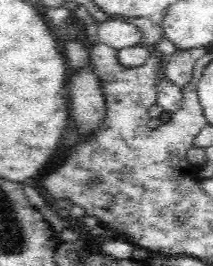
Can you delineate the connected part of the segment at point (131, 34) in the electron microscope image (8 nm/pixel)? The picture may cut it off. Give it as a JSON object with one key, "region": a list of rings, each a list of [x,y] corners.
{"region":[[[120,19],[99,20],[97,22],[98,40],[116,50],[141,44],[142,31],[134,22]]]}

